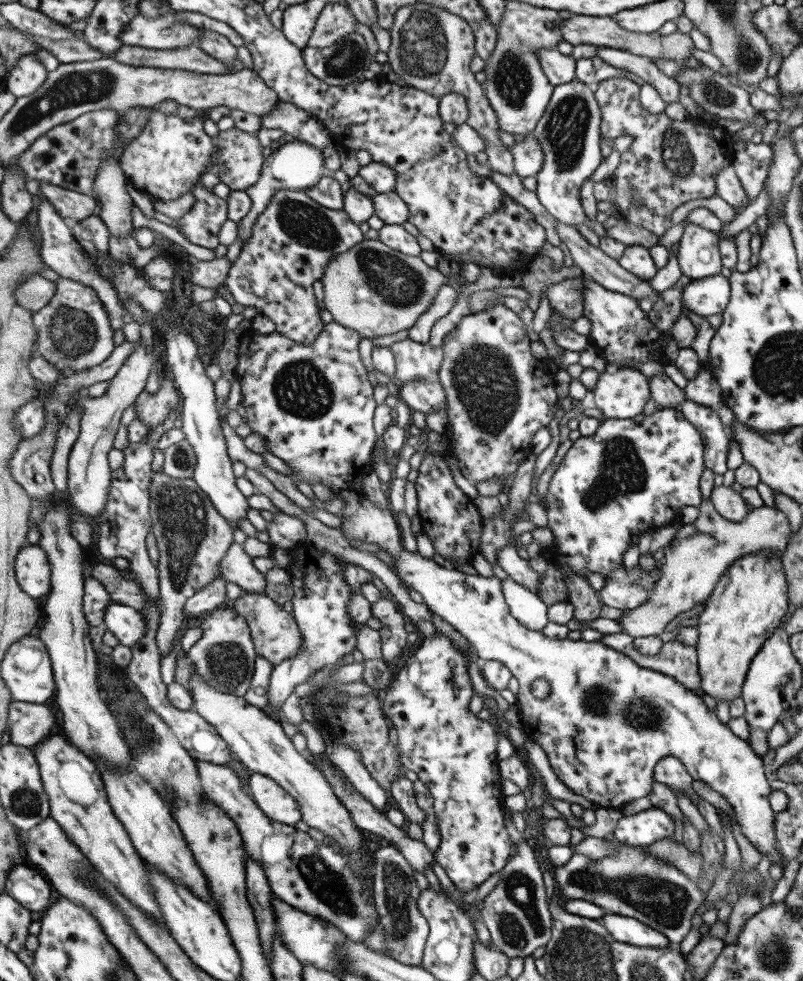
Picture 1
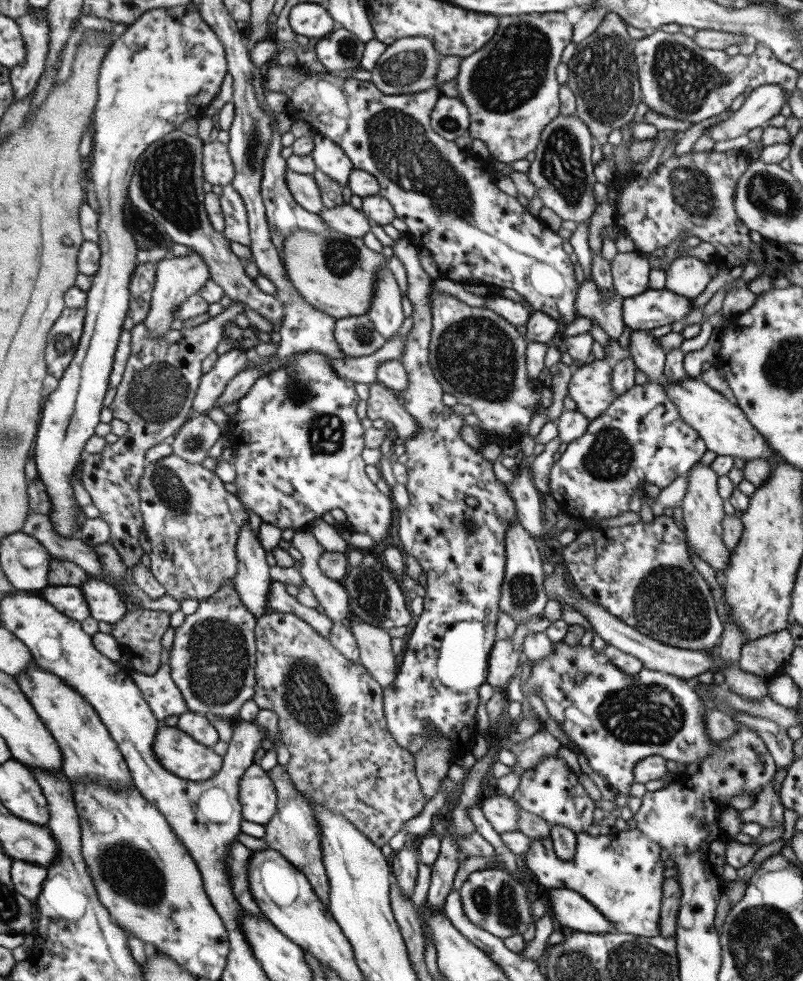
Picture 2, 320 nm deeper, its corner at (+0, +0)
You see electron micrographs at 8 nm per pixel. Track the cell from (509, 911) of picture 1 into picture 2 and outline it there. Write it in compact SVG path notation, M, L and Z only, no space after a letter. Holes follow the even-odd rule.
M501 867L475 870L466 878L459 888L459 899L463 914L475 926L500 939L525 932L532 915L523 880L514 880Z

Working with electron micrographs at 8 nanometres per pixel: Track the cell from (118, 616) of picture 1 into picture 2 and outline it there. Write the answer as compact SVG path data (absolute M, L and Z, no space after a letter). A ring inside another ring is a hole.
M93 575L81 587L97 622L112 625L125 618L127 605L117 587Z

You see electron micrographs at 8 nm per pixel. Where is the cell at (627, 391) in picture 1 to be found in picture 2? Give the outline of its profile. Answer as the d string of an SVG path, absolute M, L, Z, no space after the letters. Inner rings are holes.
M594 360L578 363L567 384L567 395L575 403L575 411L588 421L603 414L613 402L611 387L612 362Z

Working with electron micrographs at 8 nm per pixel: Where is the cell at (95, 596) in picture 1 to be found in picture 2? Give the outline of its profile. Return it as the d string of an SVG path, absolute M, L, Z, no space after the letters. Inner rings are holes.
M48 586L44 589L43 597L48 599L48 601L63 612L63 614L69 615L69 618L76 619L77 622L83 622L83 620L87 620L89 616L92 616L82 587Z

